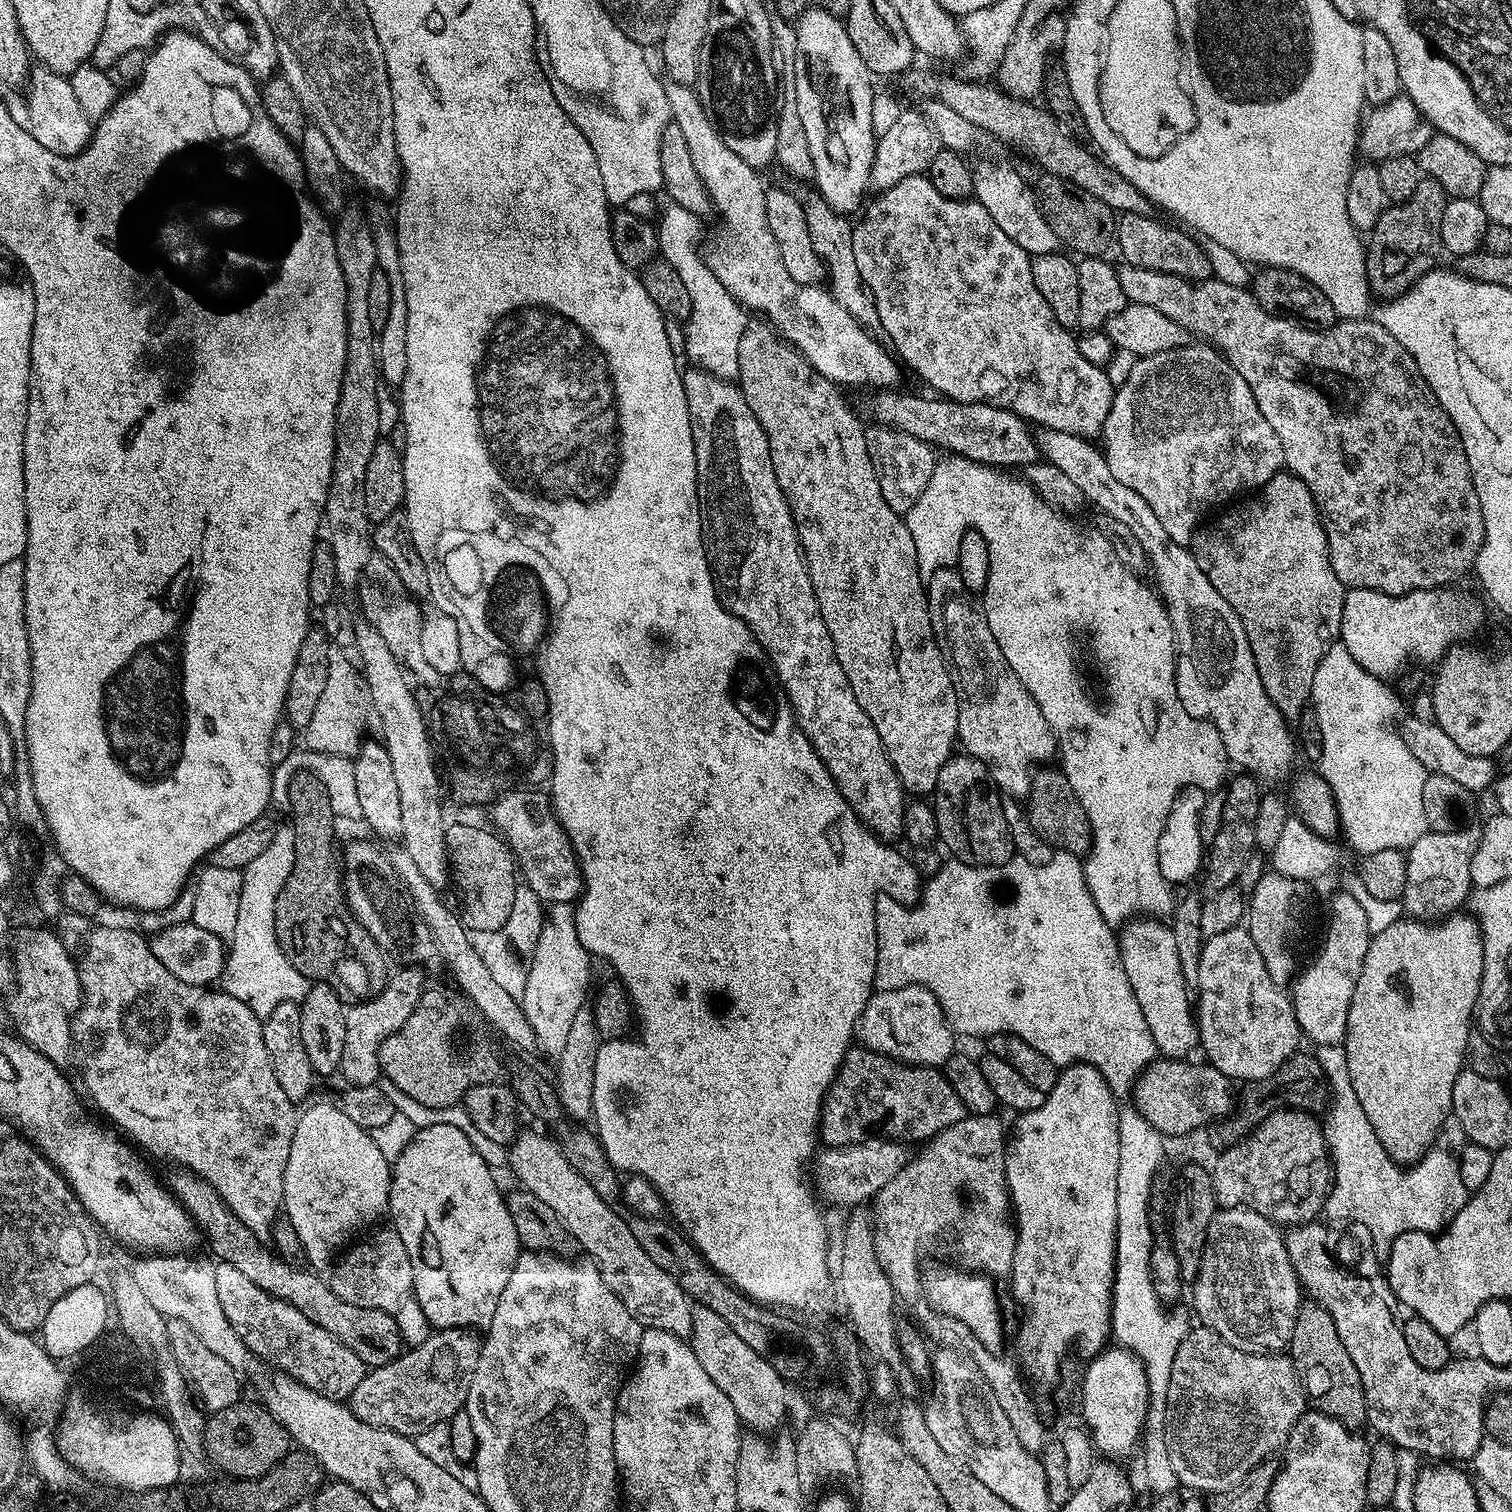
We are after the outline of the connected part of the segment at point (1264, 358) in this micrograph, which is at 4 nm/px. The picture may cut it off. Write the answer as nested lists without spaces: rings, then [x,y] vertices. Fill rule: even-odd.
[[[1121,263],[1118,268],[1122,282],[1122,294],[1126,294],[1128,303],[1138,306],[1151,306],[1170,318],[1170,322],[1178,322],[1188,331],[1189,337],[1199,338],[1215,348],[1227,360],[1242,378],[1246,378],[1246,386],[1250,386],[1250,394],[1254,394],[1254,402],[1258,402],[1258,410],[1262,410],[1262,418],[1270,422],[1274,434],[1278,434],[1278,442],[1282,442],[1282,454],[1287,471],[1295,474],[1310,490],[1320,519],[1324,521],[1324,533],[1328,543],[1330,562],[1334,566],[1334,574],[1343,582],[1345,589],[1365,588],[1378,590],[1391,596],[1410,594],[1414,590],[1442,588],[1455,585],[1459,576],[1473,571],[1480,547],[1484,544],[1484,519],[1482,506],[1478,502],[1478,490],[1474,490],[1474,478],[1470,474],[1470,462],[1466,458],[1466,450],[1462,446],[1462,438],[1454,426],[1454,422],[1442,410],[1434,390],[1422,378],[1412,355],[1405,350],[1402,342],[1390,334],[1375,319],[1340,320],[1324,327],[1305,326],[1292,318],[1273,316],[1252,295],[1247,287],[1230,286],[1215,278],[1193,282],[1184,280],[1174,274],[1162,274],[1158,270],[1142,270],[1142,266]]]

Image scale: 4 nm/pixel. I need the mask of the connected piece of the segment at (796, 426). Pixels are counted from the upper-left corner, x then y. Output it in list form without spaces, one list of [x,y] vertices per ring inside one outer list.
[[[763,318],[749,319],[746,330],[742,330],[742,342],[738,342],[738,370],[740,371],[738,377],[738,383],[742,394],[746,398],[746,402],[750,402],[750,410],[754,410],[754,418],[758,418],[758,422],[762,426],[762,430],[766,434],[766,442],[770,446],[770,462],[774,466],[774,474],[778,478],[778,486],[782,490],[782,494],[786,498],[786,502],[790,506],[790,514],[794,518],[794,526],[796,527],[796,533],[800,539],[800,550],[804,554],[804,564],[808,568],[808,577],[812,583],[812,589],[816,595],[816,601],[820,607],[820,613],[822,618],[826,622],[826,630],[830,634],[830,638],[834,642],[834,654],[838,654],[838,662],[842,666],[842,670],[846,674],[846,678],[850,682],[850,690],[854,690],[854,698],[858,702],[858,706],[862,706],[862,710],[866,710],[866,714],[870,718],[870,722],[874,722],[874,730],[878,730],[878,738],[882,738],[882,746],[888,751],[888,757],[890,762],[894,766],[894,770],[898,774],[898,778],[902,782],[905,793],[914,795],[916,798],[924,798],[929,794],[935,793],[936,783],[938,782],[938,770],[942,770],[942,766],[946,766],[946,762],[954,755],[954,749],[957,747],[958,737],[956,731],[958,730],[958,698],[956,697],[956,691],[952,685],[952,675],[948,672],[948,663],[944,660],[944,653],[938,646],[936,641],[936,635],[932,629],[932,623],[930,622],[930,614],[928,613],[928,593],[926,591],[926,580],[920,571],[920,556],[915,553],[914,541],[911,538],[911,532],[907,530],[905,524],[905,517],[899,512],[890,510],[890,506],[886,506],[886,498],[882,498],[882,486],[878,486],[878,478],[874,474],[874,462],[870,462],[870,454],[866,450],[866,438],[864,437],[865,425],[860,424],[860,420],[854,413],[848,409],[848,404],[844,401],[844,396],[841,389],[832,380],[827,380],[822,374],[818,374],[818,370],[814,370],[814,366],[810,366],[810,362],[806,362],[806,358],[802,355],[797,348],[792,347],[787,340],[781,338],[776,329]]]

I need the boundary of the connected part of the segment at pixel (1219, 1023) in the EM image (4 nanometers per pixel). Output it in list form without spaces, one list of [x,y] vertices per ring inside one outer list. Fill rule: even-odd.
[[[1241,926],[1239,928],[1231,928],[1225,930],[1223,934],[1214,934],[1207,937],[1203,941],[1203,948],[1201,950],[1201,961],[1198,963],[1198,982],[1195,991],[1200,994],[1198,996],[1198,1027],[1200,1029],[1200,1042],[1199,1047],[1204,1048],[1206,1054],[1205,1059],[1207,1063],[1215,1066],[1216,1069],[1221,1070],[1231,1080],[1251,1082],[1253,1080],[1264,1080],[1270,1074],[1282,1066],[1282,1062],[1286,1058],[1290,1058],[1301,1047],[1300,1040],[1302,1041],[1302,1033],[1298,1026],[1298,1018],[1294,1014],[1294,1006],[1292,1005],[1292,997],[1281,985],[1276,984],[1266,970],[1266,962],[1262,962],[1262,954],[1258,954],[1258,946],[1254,946],[1254,938],[1250,938],[1247,927]]]

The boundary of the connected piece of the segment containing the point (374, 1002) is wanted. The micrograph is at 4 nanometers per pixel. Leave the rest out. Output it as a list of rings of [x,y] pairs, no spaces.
[[[408,966],[389,979],[388,984],[377,996],[353,1003],[346,1011],[346,1042],[342,1049],[339,1075],[345,1076],[349,1085],[357,1088],[371,1088],[381,1079],[380,1047],[394,1030],[410,1018],[412,1007],[418,1002],[422,991],[420,976],[415,967]]]

